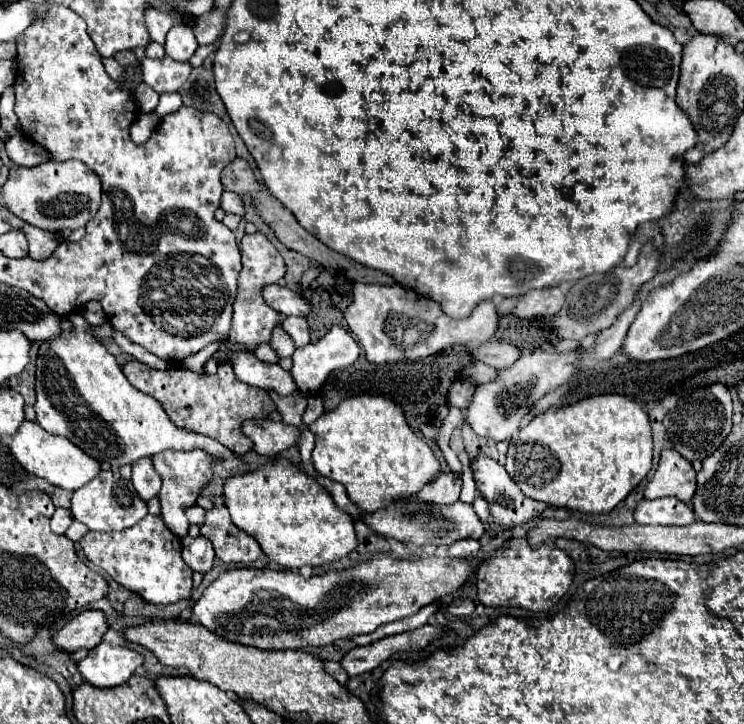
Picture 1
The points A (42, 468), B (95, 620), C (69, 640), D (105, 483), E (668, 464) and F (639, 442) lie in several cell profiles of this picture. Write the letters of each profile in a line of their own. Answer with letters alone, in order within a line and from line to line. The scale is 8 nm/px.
A
B C
D
E
F

